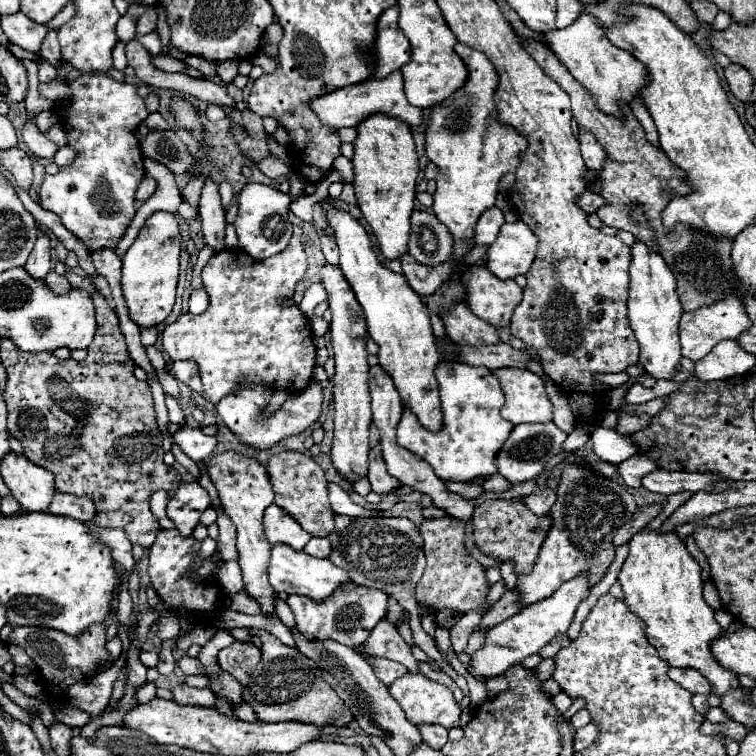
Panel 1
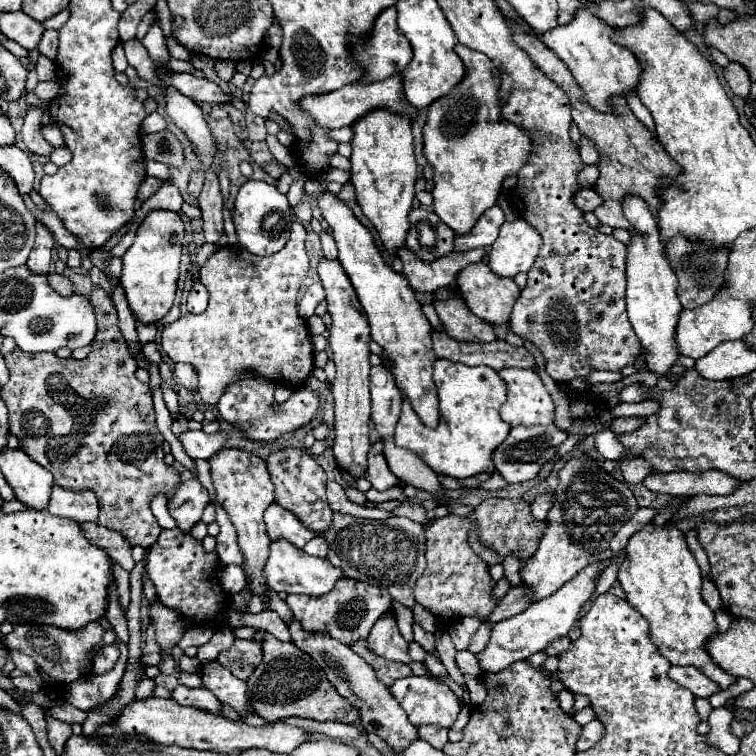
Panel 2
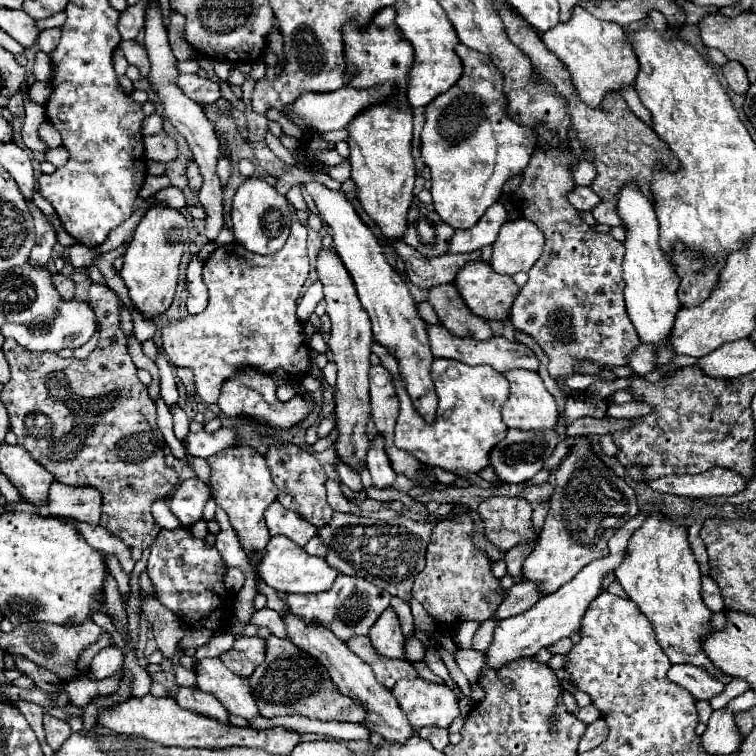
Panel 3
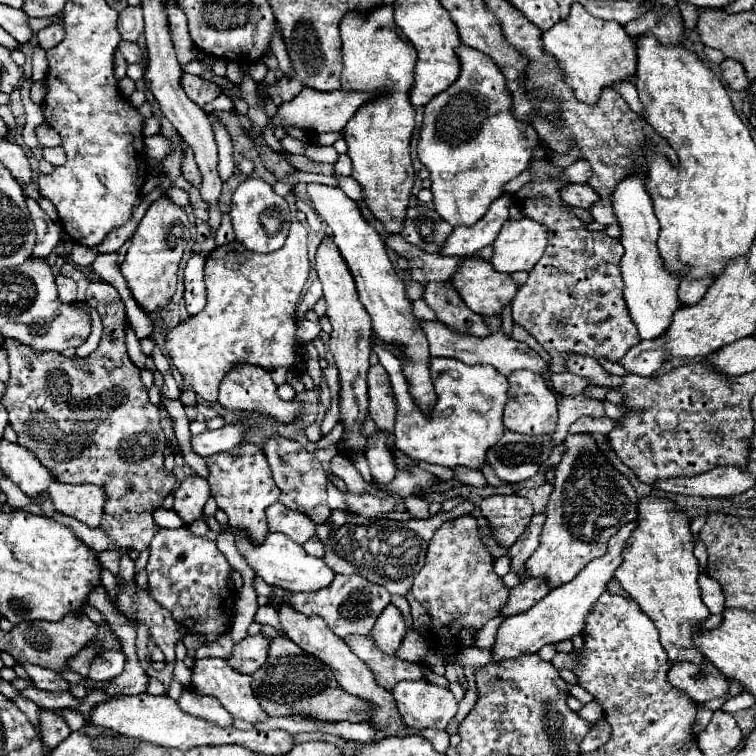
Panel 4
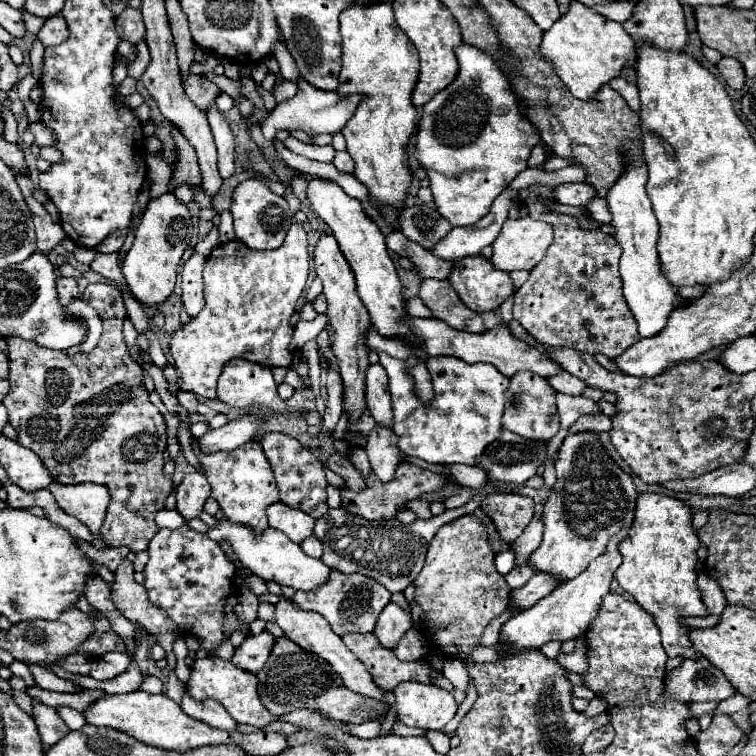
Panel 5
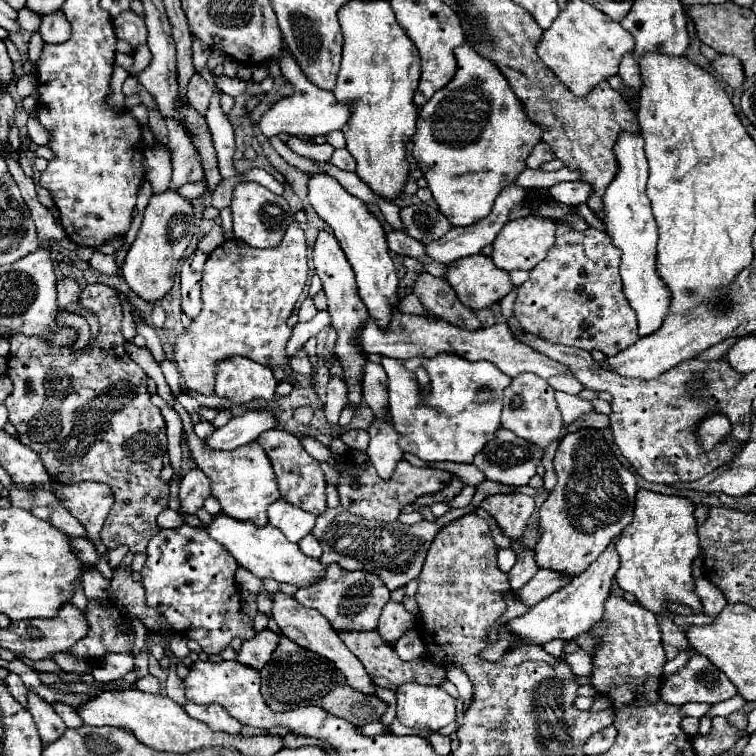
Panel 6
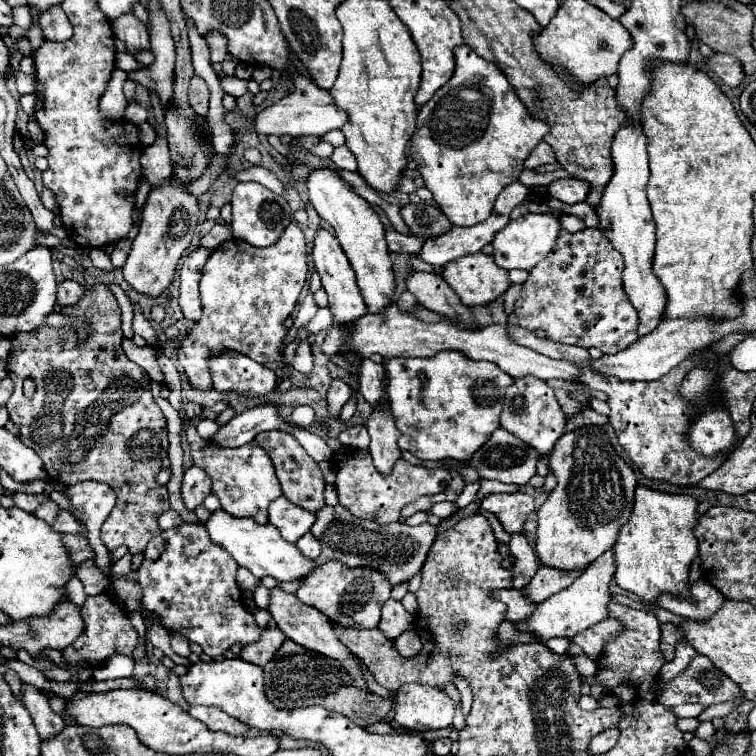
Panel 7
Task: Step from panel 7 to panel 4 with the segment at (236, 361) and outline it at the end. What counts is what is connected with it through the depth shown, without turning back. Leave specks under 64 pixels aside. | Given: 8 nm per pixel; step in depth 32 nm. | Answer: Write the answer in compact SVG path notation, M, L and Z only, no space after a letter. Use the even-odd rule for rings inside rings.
M236 364L232 366L228 372L228 376L222 378L220 382L220 394L218 394L218 402L230 410L258 410L264 414L274 416L276 420L294 420L294 416L300 414L300 404L292 404L292 402L284 402L280 400L280 396L276 394L276 384L272 380L272 374L260 366L252 366L252 364Z

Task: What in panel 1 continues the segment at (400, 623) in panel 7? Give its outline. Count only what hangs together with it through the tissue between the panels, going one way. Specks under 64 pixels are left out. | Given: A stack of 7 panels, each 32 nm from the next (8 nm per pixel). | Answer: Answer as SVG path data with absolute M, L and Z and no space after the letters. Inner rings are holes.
M382 618L374 626L370 638L364 644L364 652L368 656L378 656L378 658L388 658L388 660L400 662L412 674L420 674L420 666L412 658L410 646L404 642L404 638L398 634L398 628L388 618Z

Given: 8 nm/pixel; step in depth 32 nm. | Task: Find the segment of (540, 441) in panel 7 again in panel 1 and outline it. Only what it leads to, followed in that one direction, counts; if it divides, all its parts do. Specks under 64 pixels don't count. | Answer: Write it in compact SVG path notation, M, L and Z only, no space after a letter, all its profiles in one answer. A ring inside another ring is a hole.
M498 368L494 374L500 378L506 394L506 404L500 410L504 420L514 426L552 422L552 402L538 374L520 368Z

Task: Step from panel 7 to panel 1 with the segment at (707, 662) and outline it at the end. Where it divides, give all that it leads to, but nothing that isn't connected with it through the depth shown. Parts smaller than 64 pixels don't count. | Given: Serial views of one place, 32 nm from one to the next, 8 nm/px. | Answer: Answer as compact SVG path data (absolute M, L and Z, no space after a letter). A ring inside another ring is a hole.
M670 668L668 676L682 688L690 690L692 694L702 694L702 696L712 694L712 684L694 668Z

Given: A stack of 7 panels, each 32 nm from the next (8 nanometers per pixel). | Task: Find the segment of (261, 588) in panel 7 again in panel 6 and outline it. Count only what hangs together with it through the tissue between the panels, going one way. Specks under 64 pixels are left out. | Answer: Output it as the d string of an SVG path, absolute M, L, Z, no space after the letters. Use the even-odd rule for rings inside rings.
M260 590L256 594L256 602L258 602L258 612L268 614L270 616L270 608L272 608L272 600L270 600L270 592L268 590Z

